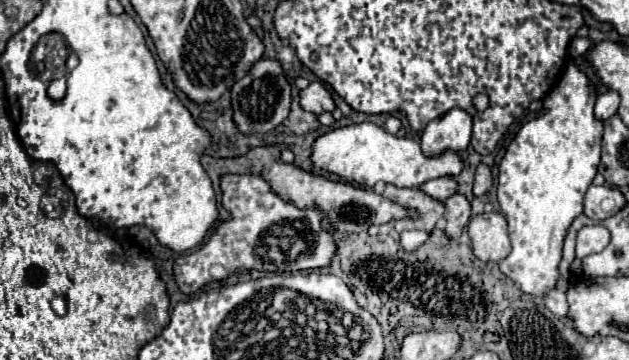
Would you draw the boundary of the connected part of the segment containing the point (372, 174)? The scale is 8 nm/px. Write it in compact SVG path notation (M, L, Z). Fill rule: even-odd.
M352 123L346 127L332 129L320 135L312 143L310 161L314 167L324 169L328 173L338 175L348 183L356 183L360 187L374 187L378 181L390 183L396 187L418 187L428 179L458 175L464 169L460 155L454 151L446 151L440 157L426 157L420 145L410 137L394 137L376 123Z

